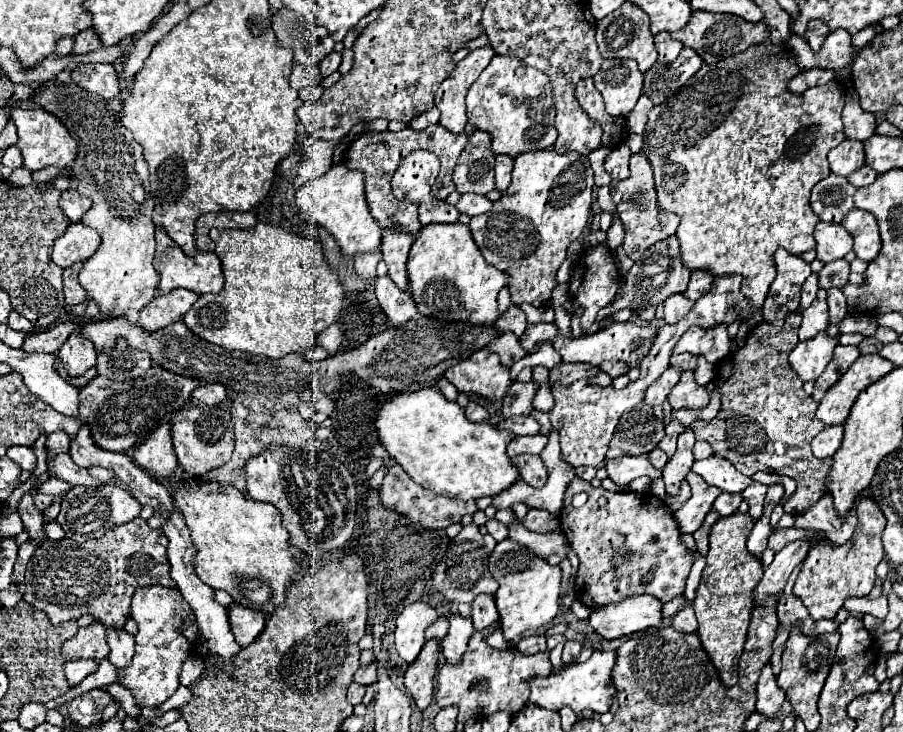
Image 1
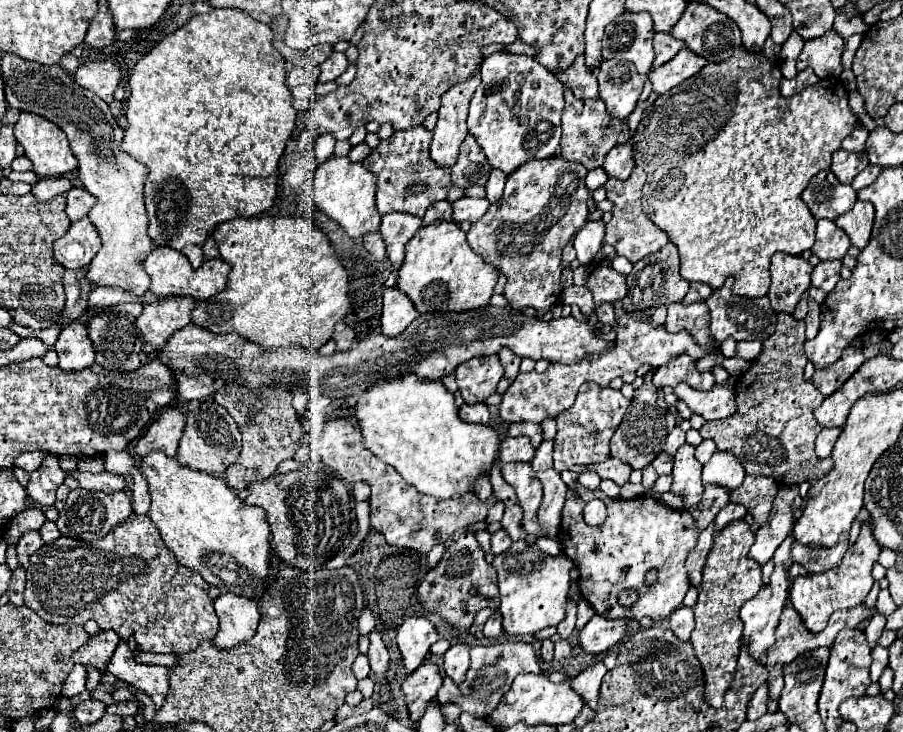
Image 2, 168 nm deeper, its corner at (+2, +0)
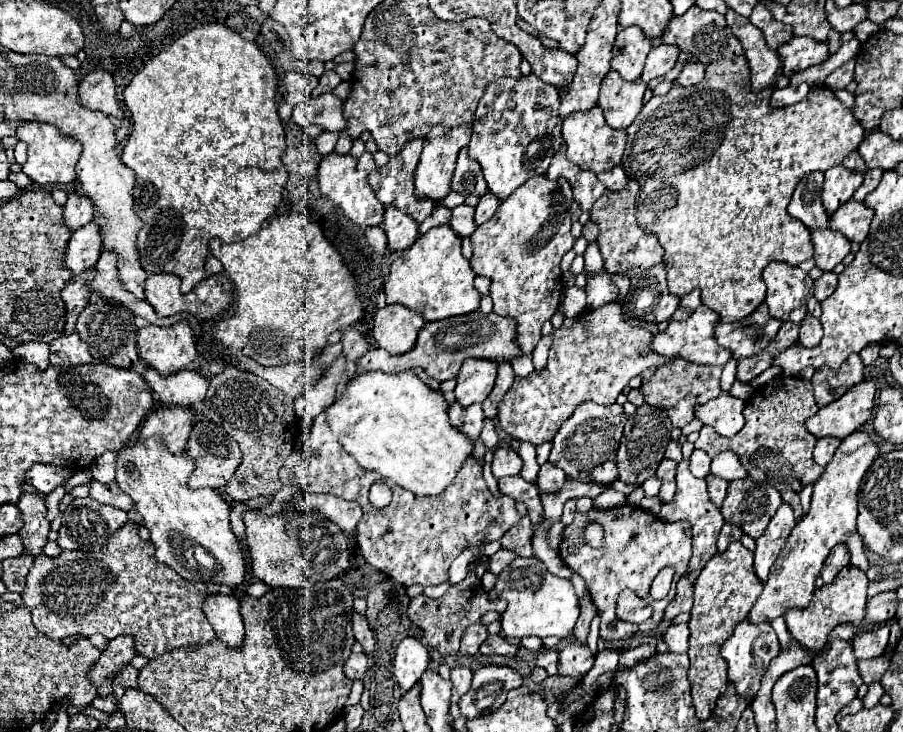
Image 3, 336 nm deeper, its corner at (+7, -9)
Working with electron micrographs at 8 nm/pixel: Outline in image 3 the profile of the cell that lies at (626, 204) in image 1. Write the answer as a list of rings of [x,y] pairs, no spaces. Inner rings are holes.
[[[629,181],[627,187],[621,191],[605,189],[605,193],[595,201],[595,205],[589,211],[591,221],[599,225],[597,245],[605,259],[607,273],[623,273],[627,277],[635,277],[637,273],[651,269],[653,265],[657,265],[663,259],[661,243],[655,239],[655,235],[639,229],[639,225],[635,221],[637,191],[639,191],[639,185],[635,181]]]

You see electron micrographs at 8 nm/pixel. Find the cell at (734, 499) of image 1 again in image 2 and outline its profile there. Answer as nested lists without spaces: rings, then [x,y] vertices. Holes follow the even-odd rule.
[[[728,504],[722,512],[720,512],[720,516],[716,516],[716,520],[714,520],[714,526],[716,526],[716,532],[720,532],[722,528],[726,528],[730,522],[734,522],[734,520],[742,520],[746,516],[746,510],[740,506],[740,504]]]

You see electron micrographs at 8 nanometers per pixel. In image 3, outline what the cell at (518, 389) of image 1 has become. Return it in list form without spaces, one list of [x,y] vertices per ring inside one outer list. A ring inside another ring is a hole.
[[[619,303],[585,309],[571,327],[555,331],[547,367],[513,381],[513,387],[505,393],[499,405],[497,419],[501,429],[513,439],[529,441],[533,445],[551,441],[579,403],[593,401],[599,405],[613,405],[633,377],[649,367],[661,367],[663,363],[673,361],[651,351],[651,343],[653,333],[621,319]]]

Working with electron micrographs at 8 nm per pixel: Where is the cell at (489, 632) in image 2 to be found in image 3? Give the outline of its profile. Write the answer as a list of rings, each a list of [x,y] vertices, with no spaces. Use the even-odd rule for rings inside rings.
[[[489,635],[483,643],[483,647],[479,647],[481,655],[509,655],[509,657],[513,657],[517,651],[519,651],[519,647],[509,645],[503,635]]]

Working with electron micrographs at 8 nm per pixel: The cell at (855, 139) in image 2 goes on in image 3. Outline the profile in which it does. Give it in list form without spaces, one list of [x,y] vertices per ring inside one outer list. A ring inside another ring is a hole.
[[[851,151],[851,155],[847,155],[847,159],[843,159],[843,167],[851,169],[851,171],[859,171],[859,173],[867,171],[865,161],[861,159],[861,155],[857,151]]]

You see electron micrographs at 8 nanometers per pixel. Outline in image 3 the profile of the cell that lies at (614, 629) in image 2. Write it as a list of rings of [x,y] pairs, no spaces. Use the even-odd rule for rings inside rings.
[[[571,643],[559,653],[559,675],[583,677],[593,667],[593,653],[587,643]]]

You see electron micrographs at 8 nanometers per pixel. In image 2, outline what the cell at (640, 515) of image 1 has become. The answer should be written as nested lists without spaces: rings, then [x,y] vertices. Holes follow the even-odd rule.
[[[578,484],[576,498],[574,490],[568,490],[566,494],[558,540],[562,552],[572,558],[572,562],[580,570],[580,592],[592,604],[596,614],[612,620],[640,620],[642,616],[664,620],[682,606],[682,598],[690,588],[684,562],[700,534],[700,530],[694,526],[696,520],[690,516],[690,512],[668,508],[652,496],[612,500],[602,490],[592,492]],[[594,498],[600,498],[608,508],[608,518],[600,528],[588,526],[582,518],[584,504]],[[652,568],[658,570],[658,580],[656,584],[648,586],[646,572],[650,572]],[[628,588],[636,588],[640,592],[640,600],[634,606],[624,608],[618,604],[618,594]]]

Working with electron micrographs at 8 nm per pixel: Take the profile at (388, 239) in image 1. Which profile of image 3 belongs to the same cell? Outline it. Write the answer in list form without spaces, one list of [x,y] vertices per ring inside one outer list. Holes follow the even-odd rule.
[[[389,207],[383,217],[383,231],[387,235],[387,243],[391,251],[405,251],[417,239],[417,223],[403,211]]]

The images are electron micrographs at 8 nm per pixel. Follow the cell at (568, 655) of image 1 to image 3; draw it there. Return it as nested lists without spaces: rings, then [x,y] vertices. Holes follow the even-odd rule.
[[[541,649],[539,657],[537,657],[537,665],[543,667],[549,675],[555,675],[557,665],[559,665],[559,651],[557,649]]]

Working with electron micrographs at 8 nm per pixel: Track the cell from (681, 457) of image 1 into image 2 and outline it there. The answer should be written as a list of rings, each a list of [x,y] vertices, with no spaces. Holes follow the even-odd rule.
[[[684,444],[674,456],[674,472],[672,472],[672,494],[682,496],[684,508],[692,510],[702,502],[702,464],[694,458],[695,447]]]

